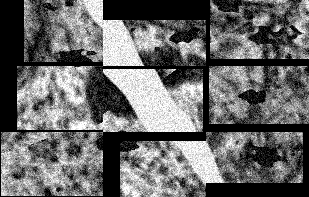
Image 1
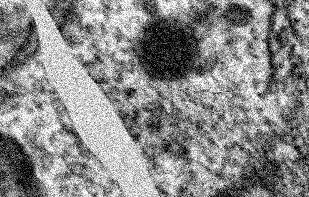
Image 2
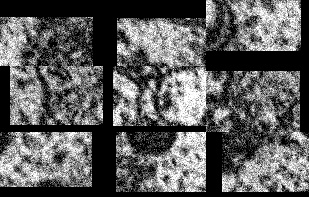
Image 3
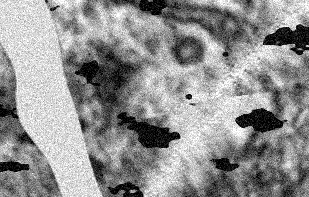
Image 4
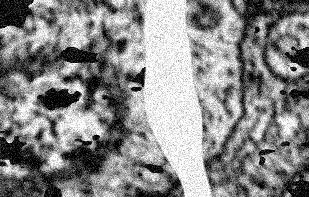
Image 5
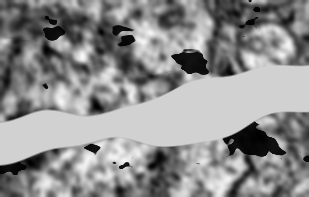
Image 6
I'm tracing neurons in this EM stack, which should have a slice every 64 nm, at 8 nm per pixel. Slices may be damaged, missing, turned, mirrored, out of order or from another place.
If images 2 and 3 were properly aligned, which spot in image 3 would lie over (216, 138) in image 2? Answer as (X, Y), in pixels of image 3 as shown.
(269, 153)

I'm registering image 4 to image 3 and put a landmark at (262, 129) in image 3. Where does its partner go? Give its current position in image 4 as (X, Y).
(282, 180)

